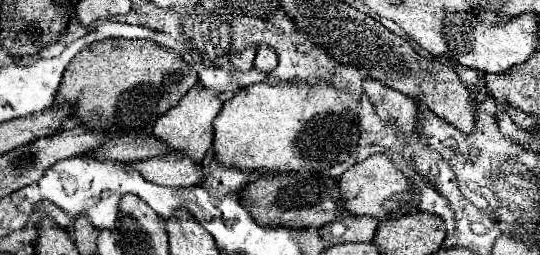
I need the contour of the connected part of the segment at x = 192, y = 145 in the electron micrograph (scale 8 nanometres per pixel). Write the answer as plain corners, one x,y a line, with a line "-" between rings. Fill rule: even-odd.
194,85
184,99
170,111
166,111
160,119
154,123
154,137
166,141
174,151
182,151
188,157
192,157
196,163
200,163
206,155
206,151
212,147
214,141
214,131
212,131
212,121
222,109
222,99
216,89
206,89
202,85

